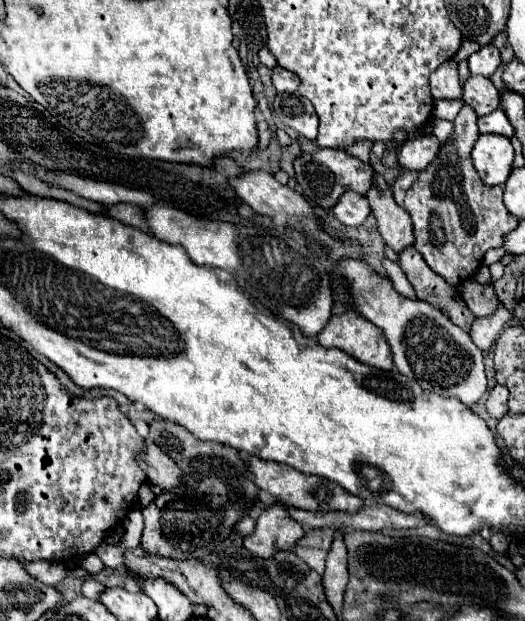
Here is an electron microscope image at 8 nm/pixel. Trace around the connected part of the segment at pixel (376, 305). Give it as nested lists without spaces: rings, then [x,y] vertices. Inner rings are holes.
[[[342,260],[338,266],[334,266],[334,270],[338,274],[344,274],[344,278],[352,284],[356,312],[382,330],[400,374],[416,380],[424,390],[442,396],[456,396],[460,402],[468,406],[476,404],[482,398],[488,386],[484,374],[484,358],[482,350],[472,342],[468,332],[452,324],[440,310],[432,308],[428,302],[410,300],[398,294],[392,288],[392,284],[378,272],[374,272],[366,262]]]

